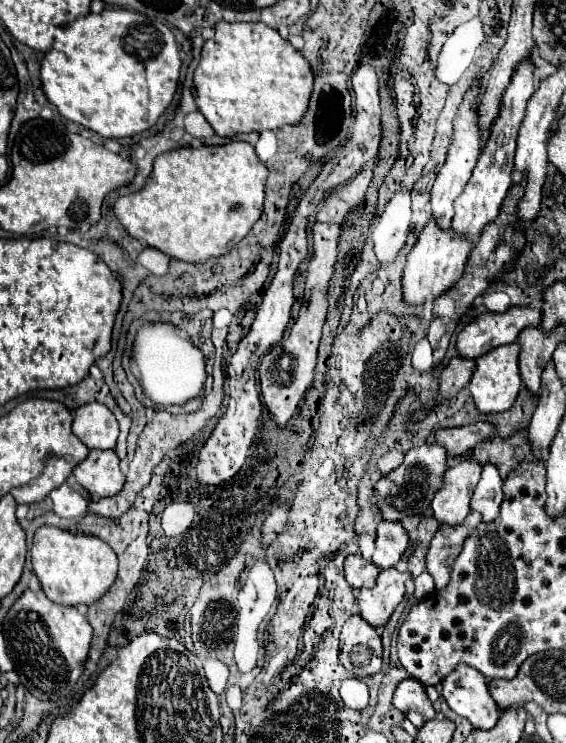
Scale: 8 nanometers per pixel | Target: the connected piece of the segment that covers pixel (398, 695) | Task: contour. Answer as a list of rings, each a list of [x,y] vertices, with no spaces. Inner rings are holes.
[[[405,679],[397,685],[393,705],[403,711],[415,727],[423,727],[423,723],[435,717],[435,709],[425,693],[425,687],[417,679]]]

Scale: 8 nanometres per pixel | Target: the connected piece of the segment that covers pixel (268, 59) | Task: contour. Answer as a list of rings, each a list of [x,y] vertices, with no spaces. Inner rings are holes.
[[[221,21],[215,25],[215,37],[203,45],[193,97],[215,133],[231,139],[239,133],[299,125],[309,109],[313,79],[309,61],[275,29],[263,23]]]

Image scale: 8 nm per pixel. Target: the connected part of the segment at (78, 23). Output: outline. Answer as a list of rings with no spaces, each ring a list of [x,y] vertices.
[[[105,9],[99,15],[89,13],[65,27],[59,27],[55,31],[53,49],[41,63],[41,81],[47,99],[59,109],[59,113],[71,115],[71,121],[103,137],[133,137],[153,127],[173,103],[179,75],[181,57],[171,29],[161,21],[151,21],[129,9]]]

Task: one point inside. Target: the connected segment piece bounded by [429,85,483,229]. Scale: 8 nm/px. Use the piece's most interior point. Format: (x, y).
(464, 151)

